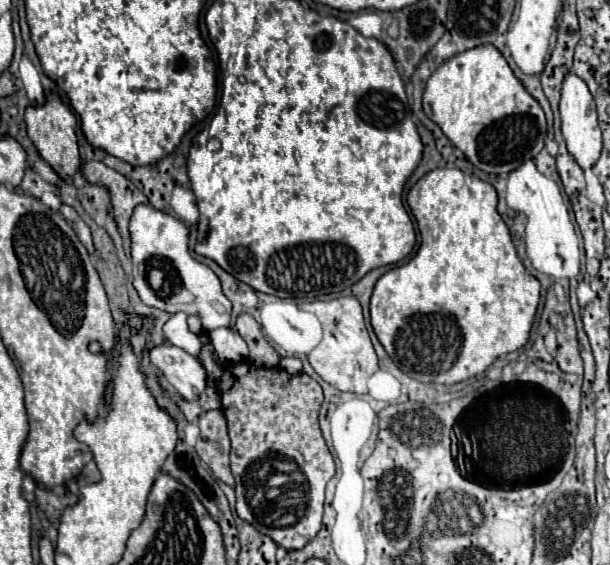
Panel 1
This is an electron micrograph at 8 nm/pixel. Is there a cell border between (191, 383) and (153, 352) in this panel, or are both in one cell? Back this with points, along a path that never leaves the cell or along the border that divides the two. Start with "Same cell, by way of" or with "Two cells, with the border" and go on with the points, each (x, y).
Same cell, by way of (174, 367)

